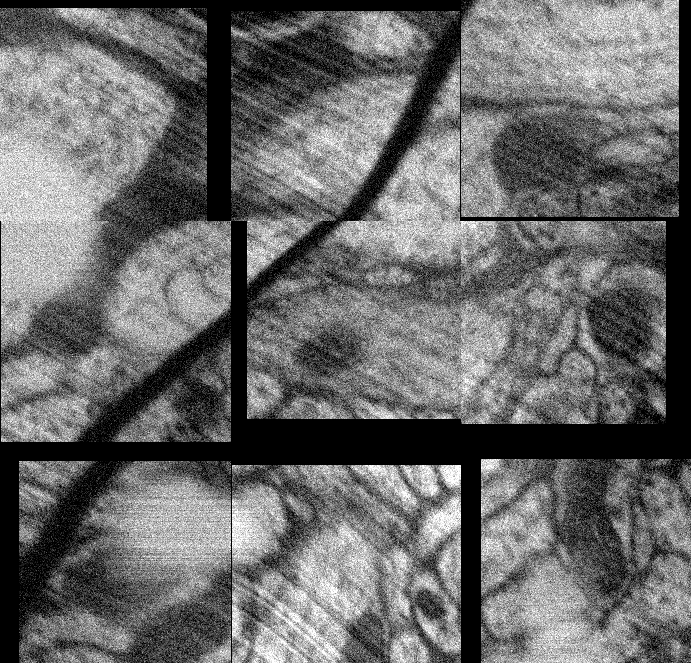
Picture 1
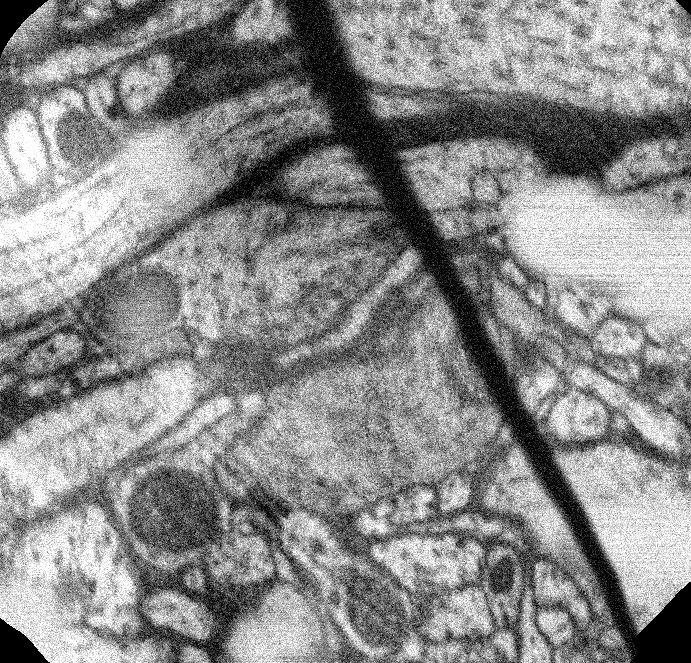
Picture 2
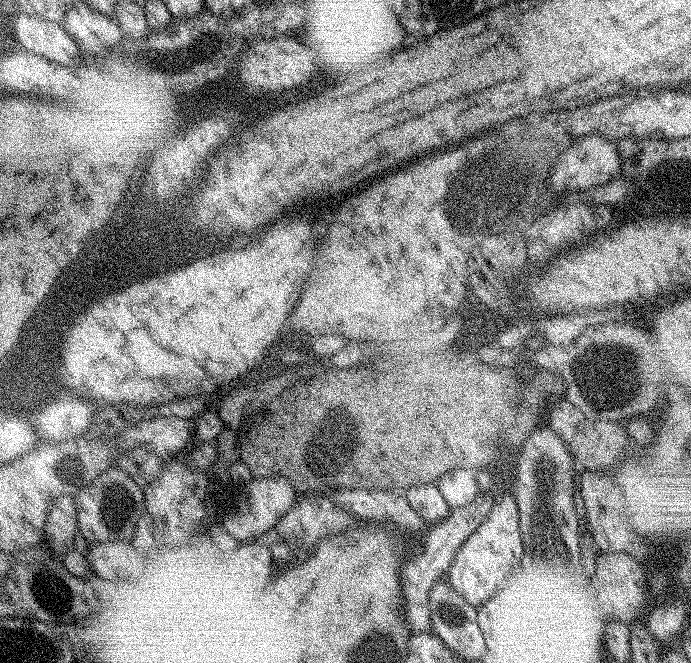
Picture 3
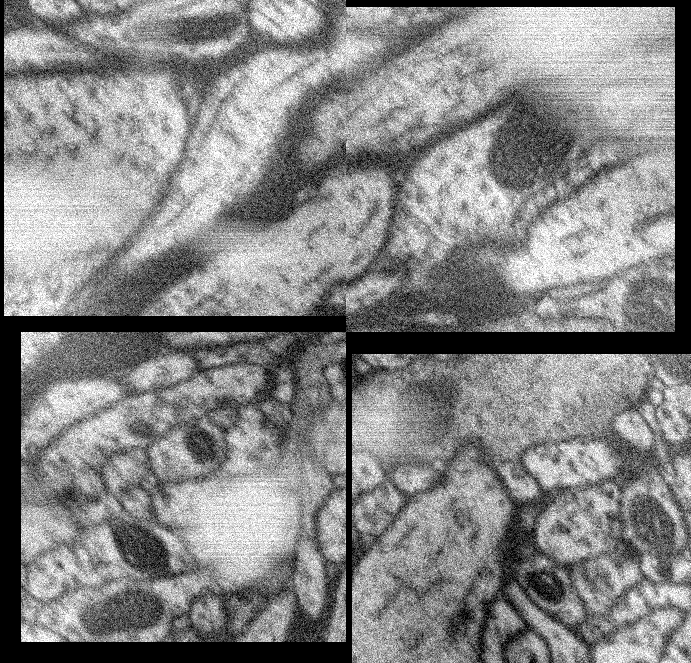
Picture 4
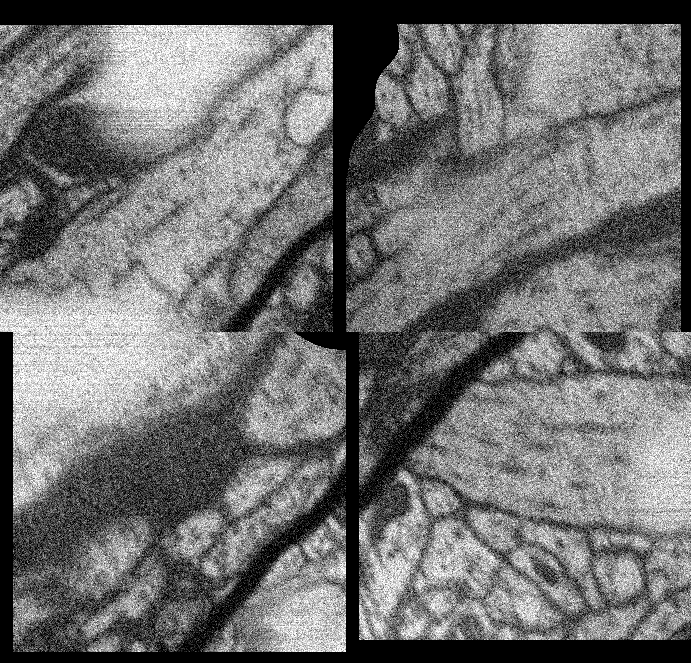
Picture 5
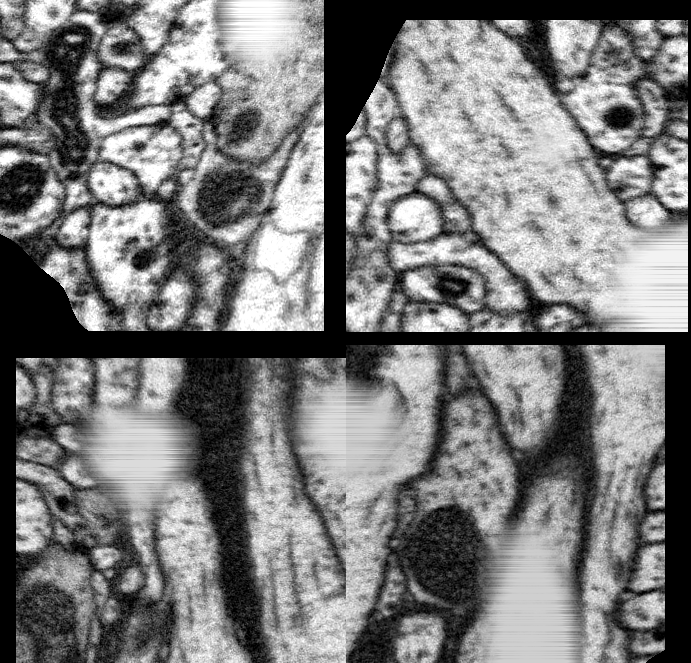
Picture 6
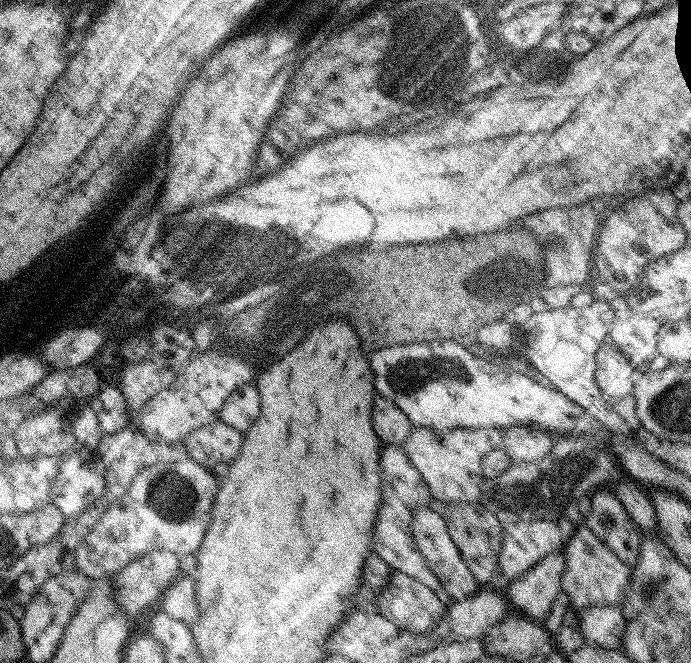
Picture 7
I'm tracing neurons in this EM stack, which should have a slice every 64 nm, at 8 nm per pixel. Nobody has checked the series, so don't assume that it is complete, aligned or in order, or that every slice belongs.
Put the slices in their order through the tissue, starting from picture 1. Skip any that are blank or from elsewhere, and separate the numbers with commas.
1, 3, 2, 4, 6, 5, 7

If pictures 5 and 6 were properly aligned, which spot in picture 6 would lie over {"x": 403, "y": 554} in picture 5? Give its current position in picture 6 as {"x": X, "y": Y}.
{"x": 176, "y": 44}

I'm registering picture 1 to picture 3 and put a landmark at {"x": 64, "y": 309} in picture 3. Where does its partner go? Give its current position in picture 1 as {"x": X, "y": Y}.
{"x": 122, "y": 243}

